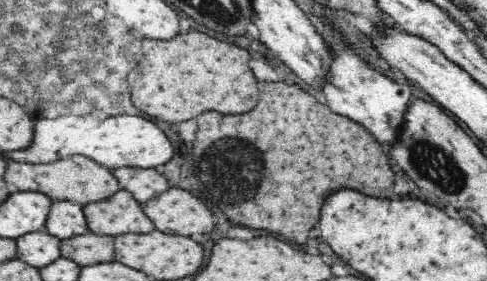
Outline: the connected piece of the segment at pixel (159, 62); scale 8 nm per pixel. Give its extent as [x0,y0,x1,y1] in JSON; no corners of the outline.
[129,30,257,122]

